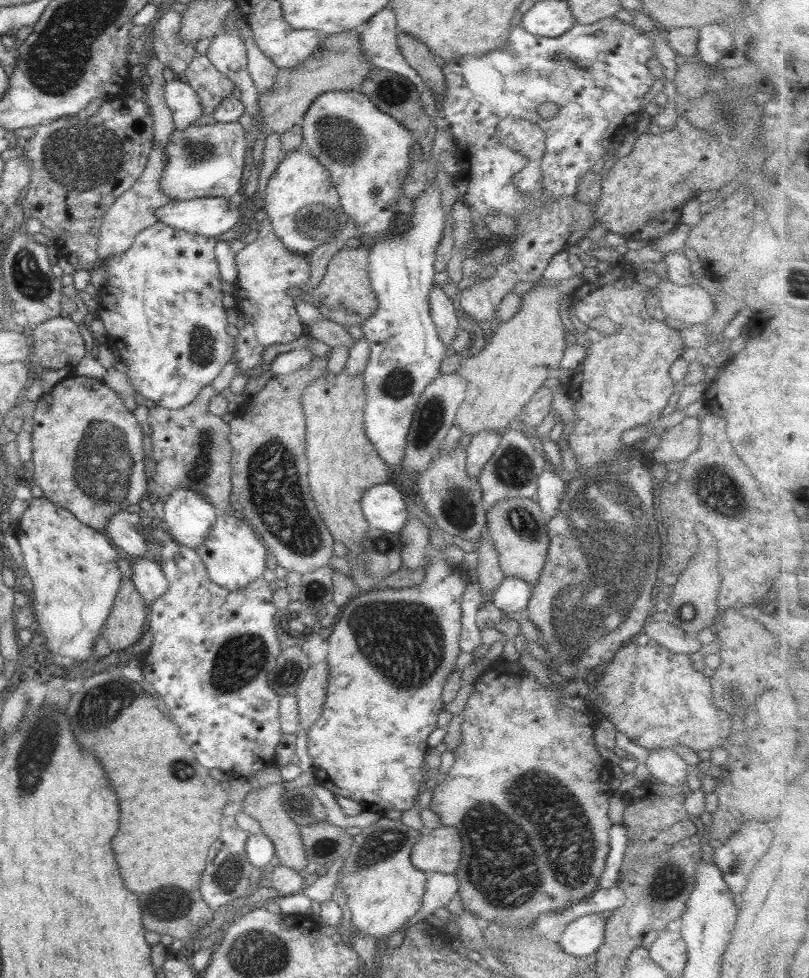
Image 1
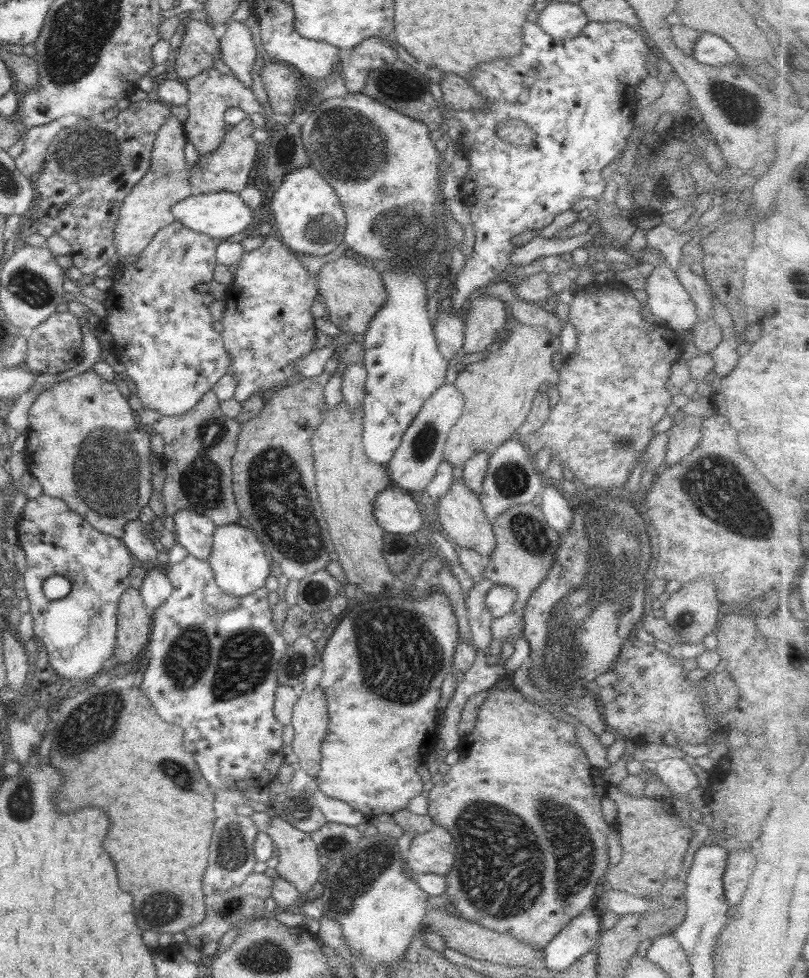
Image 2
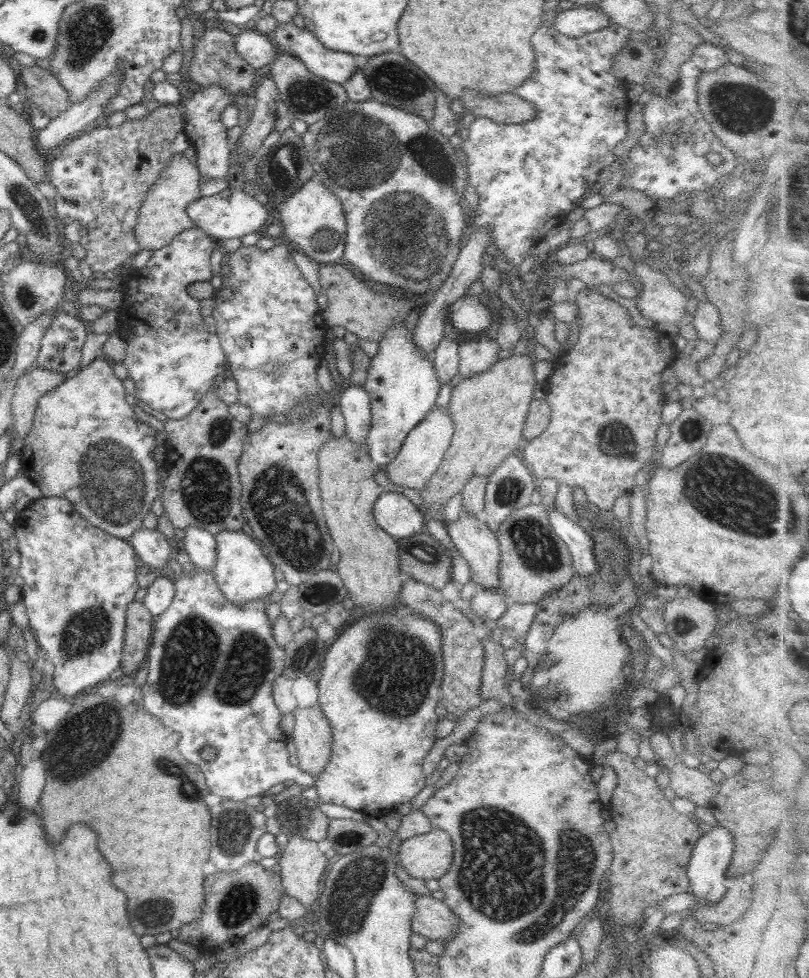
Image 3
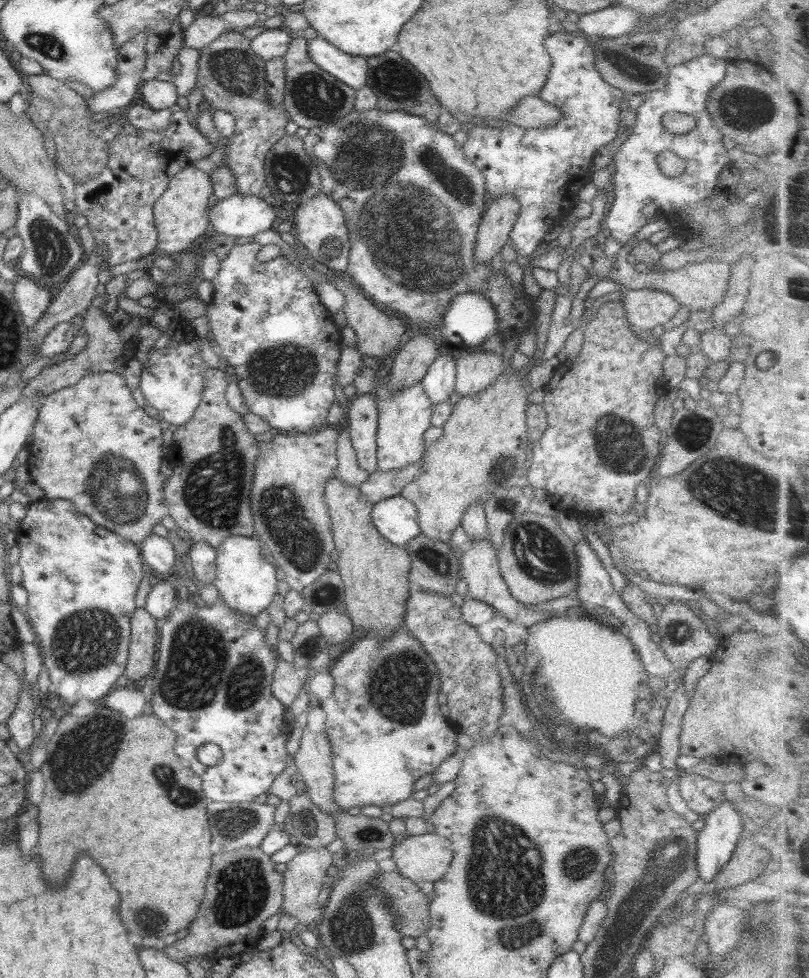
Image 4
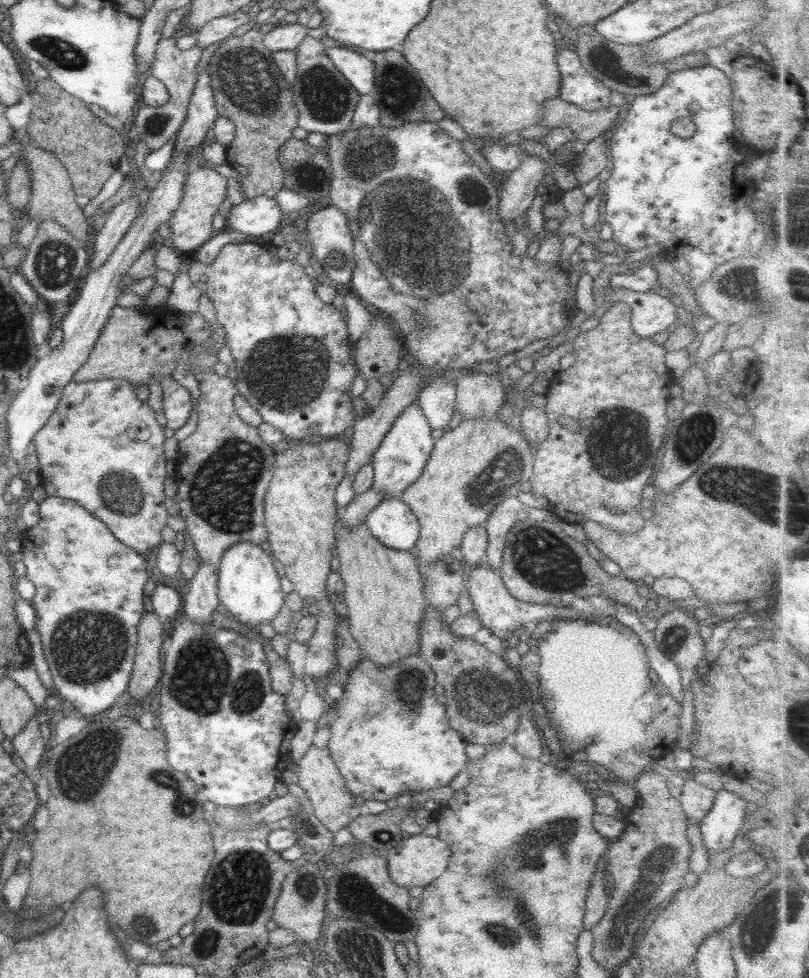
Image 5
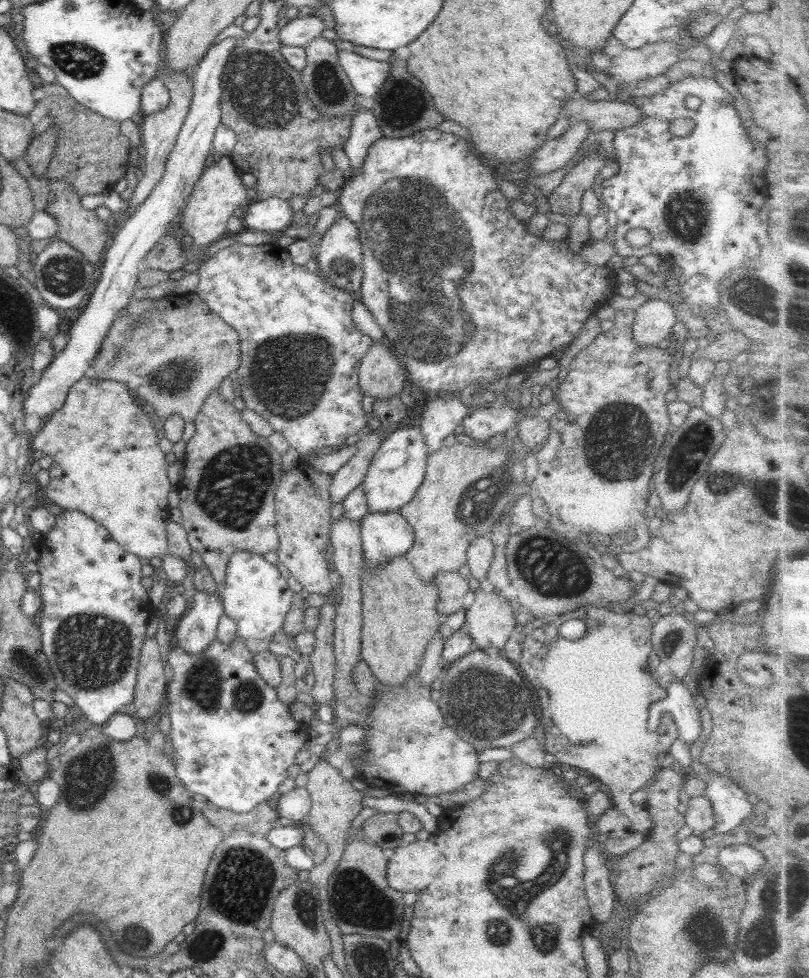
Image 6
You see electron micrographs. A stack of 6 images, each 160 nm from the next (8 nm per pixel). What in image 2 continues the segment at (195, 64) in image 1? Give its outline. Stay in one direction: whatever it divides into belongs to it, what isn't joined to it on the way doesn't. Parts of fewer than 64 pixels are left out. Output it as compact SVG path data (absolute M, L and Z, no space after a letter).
M217 69L203 70L198 76L185 80L184 84L189 94L188 102L186 102L189 115L183 124L184 134L187 142L190 142L198 150L199 156L208 156L208 154L216 152L216 148L220 148L220 144L222 144L224 135L227 132L227 124L223 117L228 108L244 110L248 115L258 113L262 117L270 117L272 121L276 122L276 128L287 126L299 119L296 116L276 114L268 107L268 104L260 105L251 89L245 88L242 82L232 78L232 76L228 76L228 74L222 74Z

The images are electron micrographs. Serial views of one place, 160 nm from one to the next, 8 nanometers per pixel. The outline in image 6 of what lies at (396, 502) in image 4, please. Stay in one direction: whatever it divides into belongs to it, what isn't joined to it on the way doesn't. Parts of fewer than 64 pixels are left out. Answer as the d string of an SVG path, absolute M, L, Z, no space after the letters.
M369 511L359 522L368 572L378 572L382 564L404 556L414 546L415 532L400 511Z

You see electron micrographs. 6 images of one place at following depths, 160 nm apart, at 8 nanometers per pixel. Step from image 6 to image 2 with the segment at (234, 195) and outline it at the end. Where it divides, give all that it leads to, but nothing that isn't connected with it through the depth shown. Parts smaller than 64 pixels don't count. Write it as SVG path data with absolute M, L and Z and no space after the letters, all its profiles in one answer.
M175 117L168 120L156 134L152 150L152 164L147 173L132 187L119 208L120 218L114 228L114 244L117 250L115 261L119 263L122 258L139 255L156 236L160 228L174 224L176 217L172 215L171 208L180 199L184 200L190 195L198 194L197 189L190 184L190 169L184 155L187 138L184 134L183 124Z

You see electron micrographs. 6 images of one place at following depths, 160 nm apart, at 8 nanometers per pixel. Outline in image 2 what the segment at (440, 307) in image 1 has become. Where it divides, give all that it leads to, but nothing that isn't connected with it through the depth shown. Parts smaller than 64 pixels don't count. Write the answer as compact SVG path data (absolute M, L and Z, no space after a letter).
M450 309L442 311L433 324L440 354L450 364L456 353L463 350L465 324Z

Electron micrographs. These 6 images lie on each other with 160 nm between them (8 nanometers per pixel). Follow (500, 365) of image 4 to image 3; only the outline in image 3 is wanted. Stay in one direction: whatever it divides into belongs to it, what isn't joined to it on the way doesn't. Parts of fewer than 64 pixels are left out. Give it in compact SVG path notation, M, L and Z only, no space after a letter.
M486 334L459 341L459 373L462 378L488 371L492 364L497 364L499 344Z

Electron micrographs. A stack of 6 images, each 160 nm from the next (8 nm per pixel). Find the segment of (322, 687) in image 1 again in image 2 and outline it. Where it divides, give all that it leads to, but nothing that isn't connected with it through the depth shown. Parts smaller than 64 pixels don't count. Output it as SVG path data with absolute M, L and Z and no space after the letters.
M315 686L311 691L300 691L298 700L293 708L293 714L290 724L293 726L295 737L291 746L299 763L297 767L305 770L310 776L316 777L320 770L322 753L320 747L323 744L324 737L328 728L328 710L327 700L323 690Z

